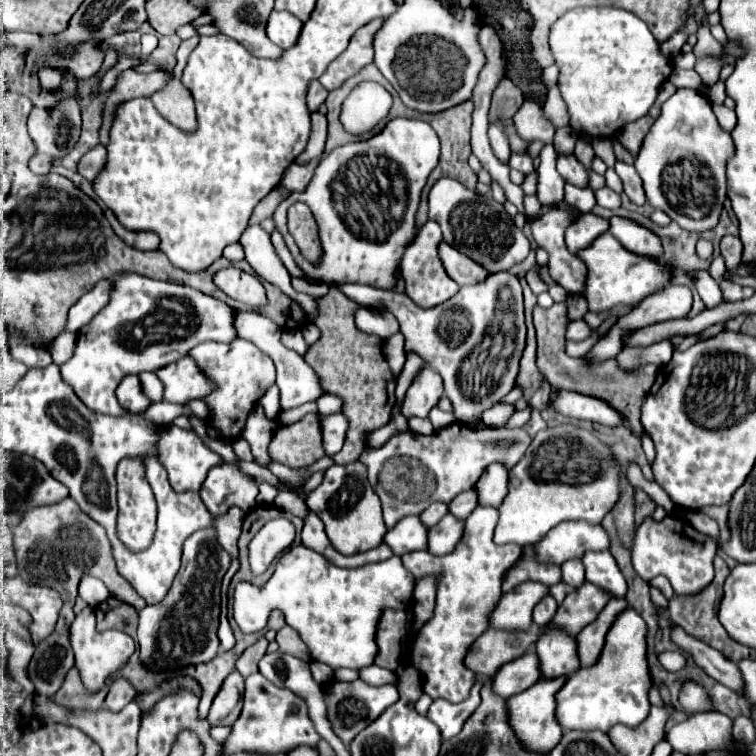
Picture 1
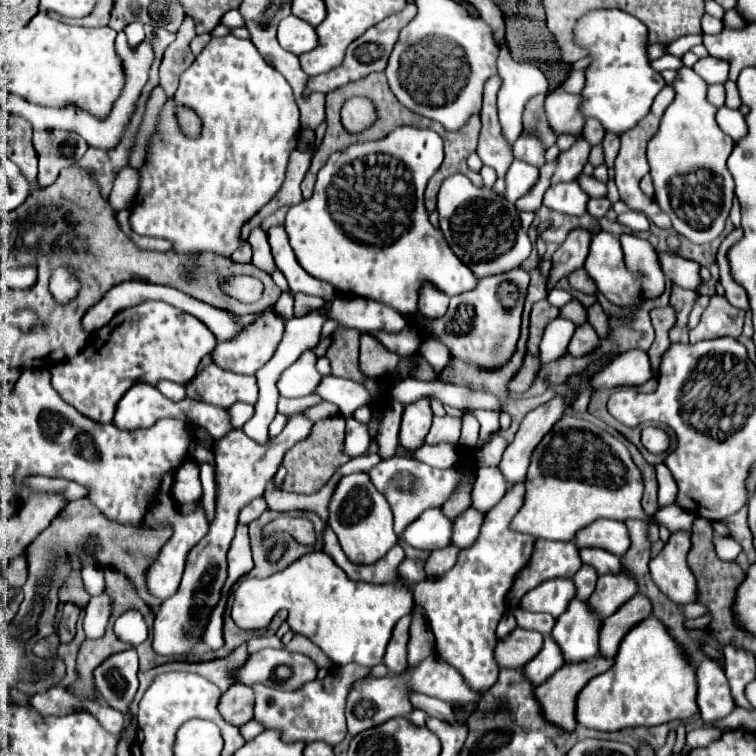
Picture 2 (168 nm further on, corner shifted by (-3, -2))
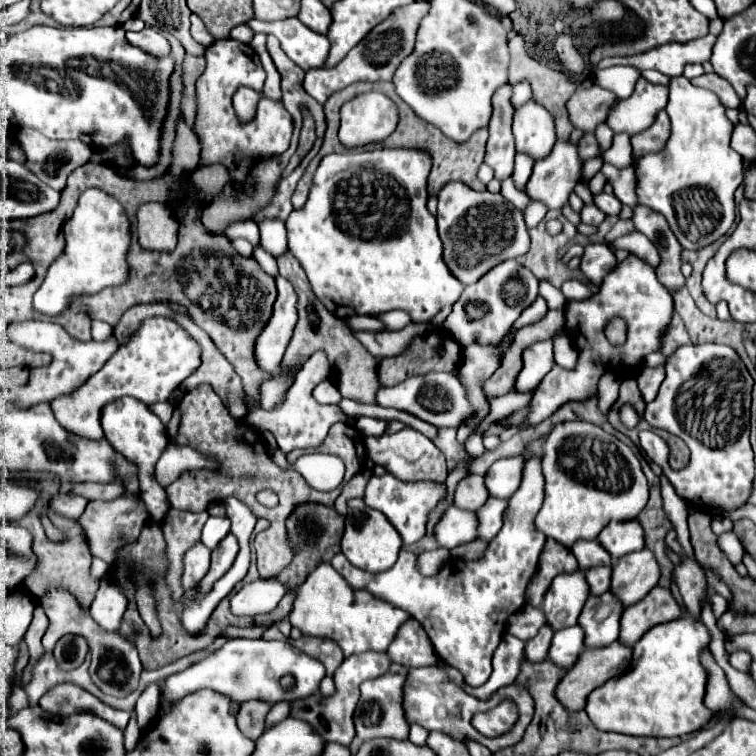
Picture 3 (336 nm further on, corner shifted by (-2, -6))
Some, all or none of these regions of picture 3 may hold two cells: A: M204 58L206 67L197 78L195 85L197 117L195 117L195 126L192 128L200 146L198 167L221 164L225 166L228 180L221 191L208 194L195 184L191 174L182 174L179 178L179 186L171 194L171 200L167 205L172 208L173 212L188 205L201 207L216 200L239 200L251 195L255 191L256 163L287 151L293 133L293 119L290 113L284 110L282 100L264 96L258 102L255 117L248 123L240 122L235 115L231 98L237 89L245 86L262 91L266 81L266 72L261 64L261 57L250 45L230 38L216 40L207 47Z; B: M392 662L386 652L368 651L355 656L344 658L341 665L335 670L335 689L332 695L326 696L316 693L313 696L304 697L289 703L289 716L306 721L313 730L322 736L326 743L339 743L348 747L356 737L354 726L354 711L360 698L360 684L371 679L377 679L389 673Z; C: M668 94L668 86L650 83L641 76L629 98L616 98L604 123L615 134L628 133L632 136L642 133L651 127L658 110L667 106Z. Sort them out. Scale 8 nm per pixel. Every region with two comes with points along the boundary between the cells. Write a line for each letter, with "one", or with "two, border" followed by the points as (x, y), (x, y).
A: one
B: one
C: one

